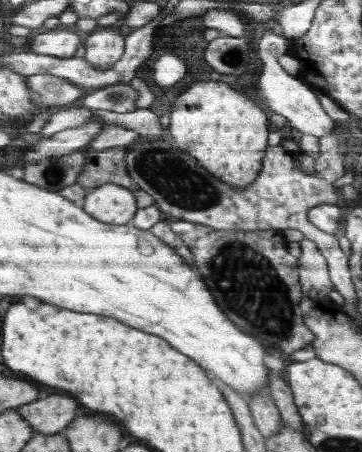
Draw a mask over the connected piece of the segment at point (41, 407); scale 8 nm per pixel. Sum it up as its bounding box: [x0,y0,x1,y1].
[17,393,77,435]

